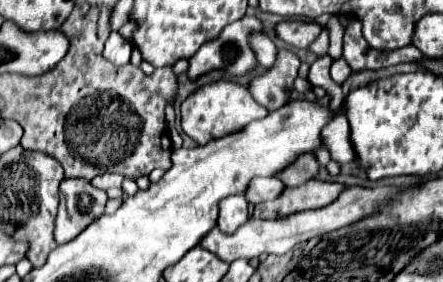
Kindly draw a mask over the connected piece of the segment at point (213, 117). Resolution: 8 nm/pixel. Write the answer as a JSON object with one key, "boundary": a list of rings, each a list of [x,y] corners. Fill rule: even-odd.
{"boundary":[[[219,80],[215,84],[203,86],[195,94],[191,94],[183,104],[181,104],[181,128],[183,132],[195,140],[199,146],[207,144],[209,140],[221,138],[223,134],[233,134],[243,130],[249,122],[261,120],[269,114],[267,108],[255,102],[251,92],[231,80]]]}

